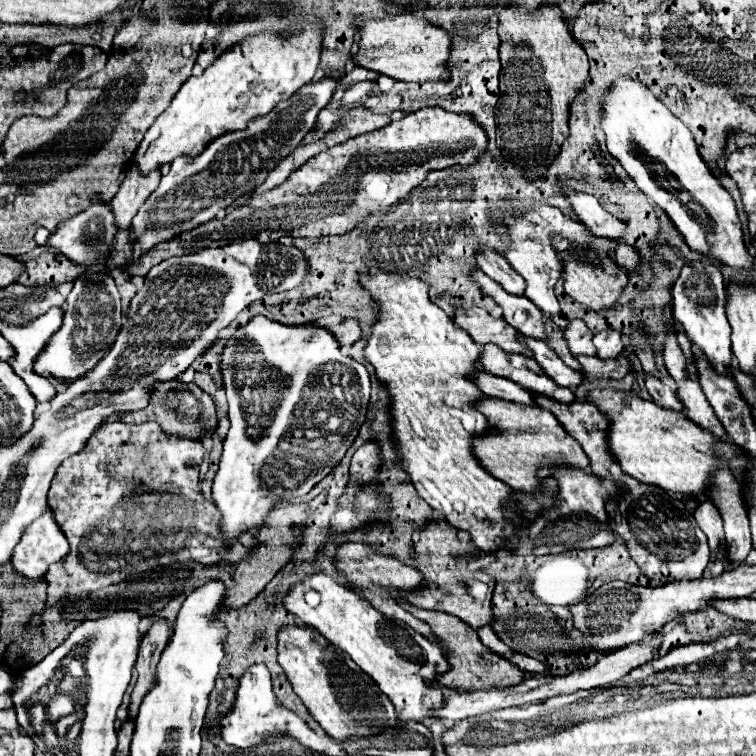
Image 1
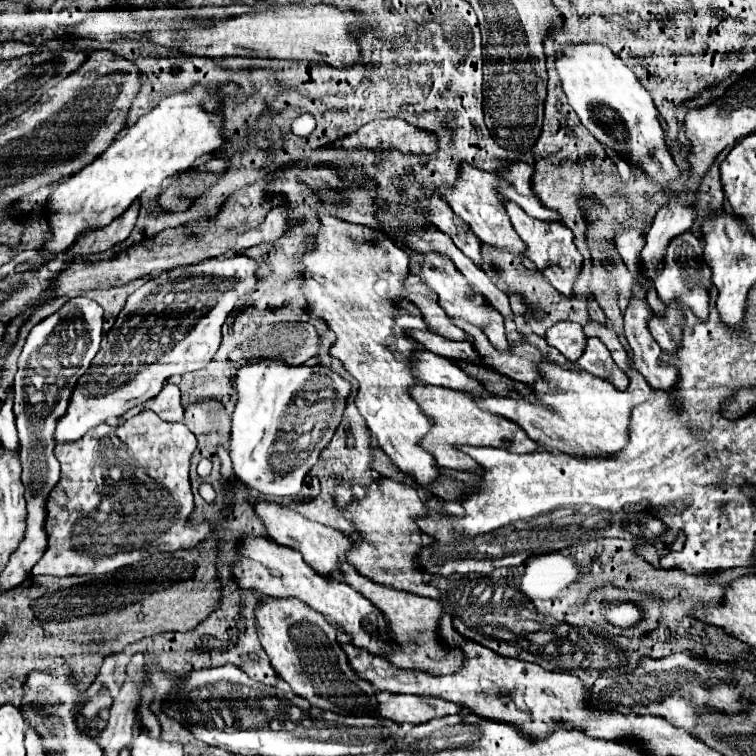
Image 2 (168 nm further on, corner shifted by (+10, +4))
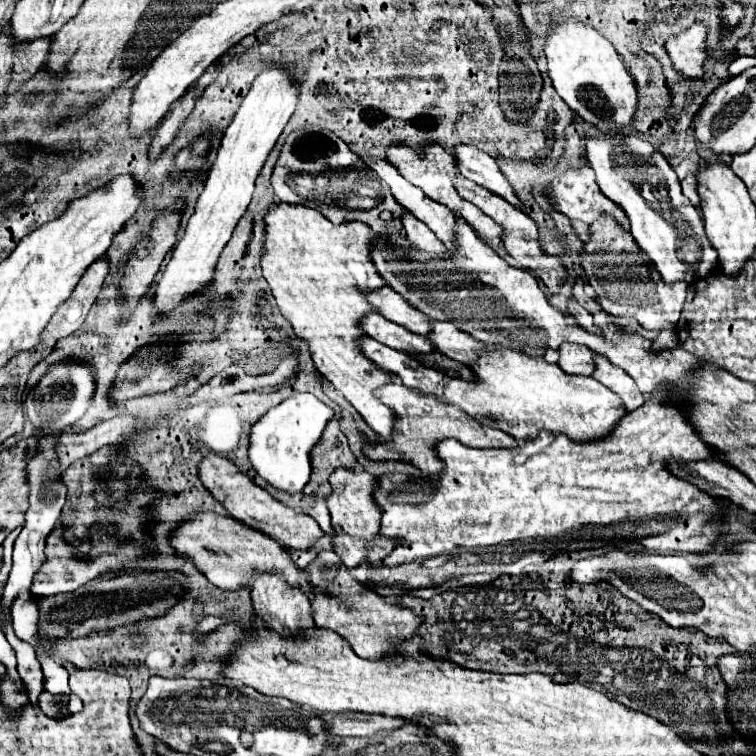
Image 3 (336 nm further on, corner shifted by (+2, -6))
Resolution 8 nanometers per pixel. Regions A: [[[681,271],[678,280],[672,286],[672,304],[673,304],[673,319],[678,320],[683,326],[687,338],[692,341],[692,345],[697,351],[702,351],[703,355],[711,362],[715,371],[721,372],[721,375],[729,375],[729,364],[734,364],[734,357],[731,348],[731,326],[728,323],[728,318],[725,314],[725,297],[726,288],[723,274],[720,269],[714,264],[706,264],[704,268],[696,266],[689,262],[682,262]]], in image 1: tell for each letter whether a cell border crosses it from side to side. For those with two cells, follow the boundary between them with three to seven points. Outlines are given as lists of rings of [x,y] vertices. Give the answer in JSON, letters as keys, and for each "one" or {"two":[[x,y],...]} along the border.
{"A":"one"}

